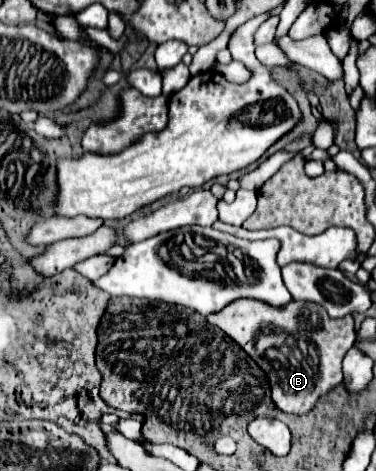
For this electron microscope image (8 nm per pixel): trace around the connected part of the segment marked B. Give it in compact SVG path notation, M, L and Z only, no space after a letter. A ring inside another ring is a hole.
M242 298L242 300L230 302L224 310L210 314L206 320L218 326L238 346L242 346L244 352L266 372L268 384L272 390L272 400L276 408L280 408L286 414L308 414L316 406L316 400L320 400L322 394L330 392L342 382L342 358L356 342L352 316L332 320L322 306L300 306L300 302L296 300L286 304L284 308L274 308L260 300ZM262 340L266 340L268 346L258 348L258 342Z

